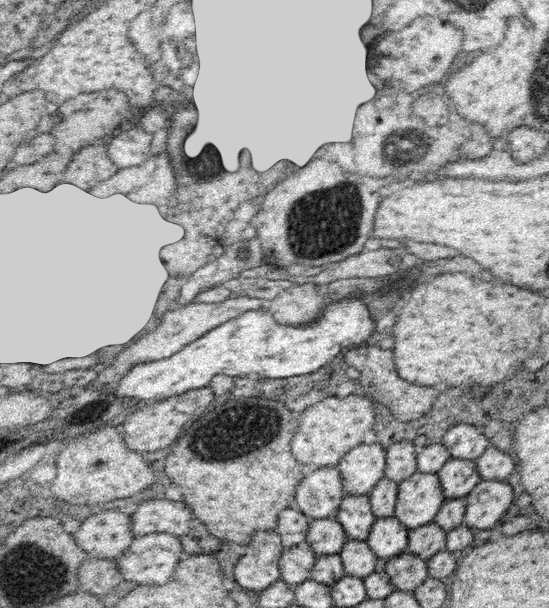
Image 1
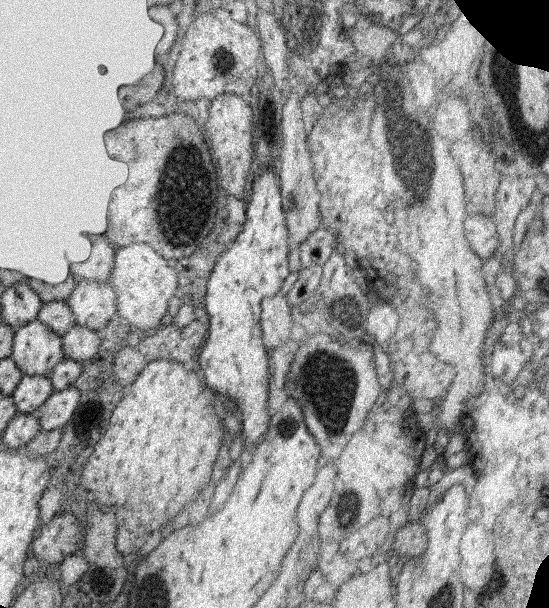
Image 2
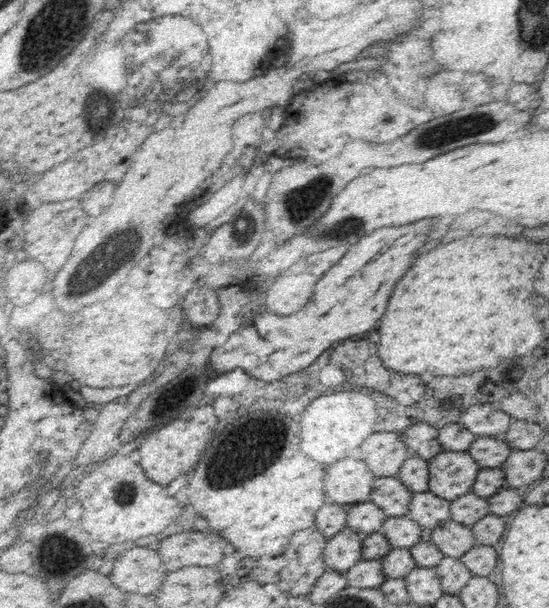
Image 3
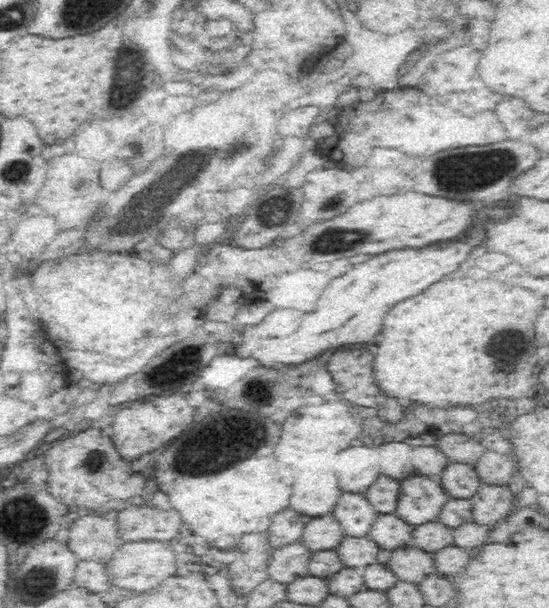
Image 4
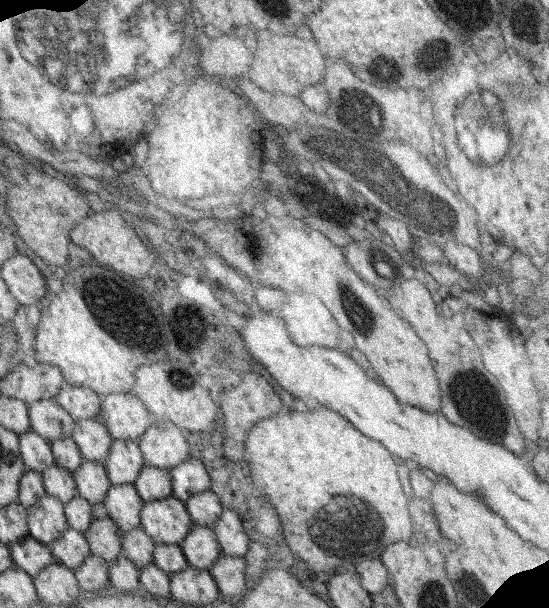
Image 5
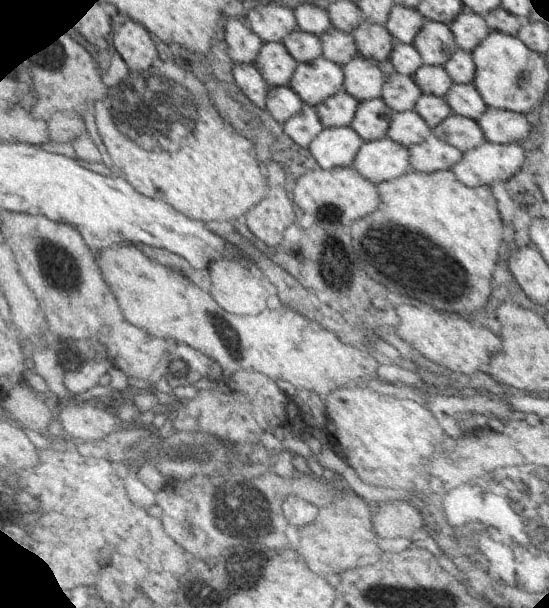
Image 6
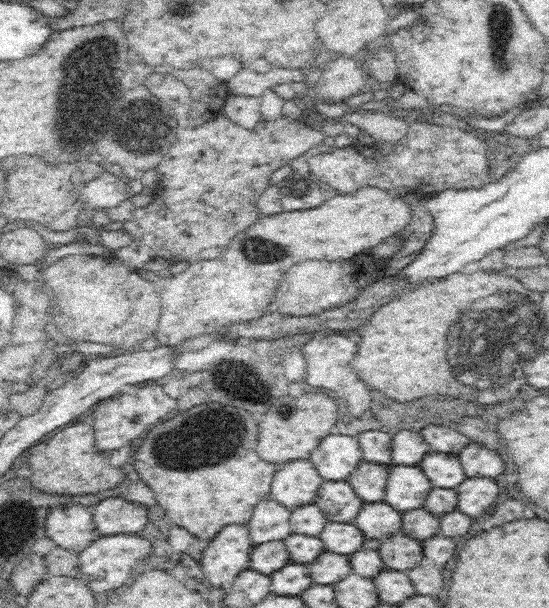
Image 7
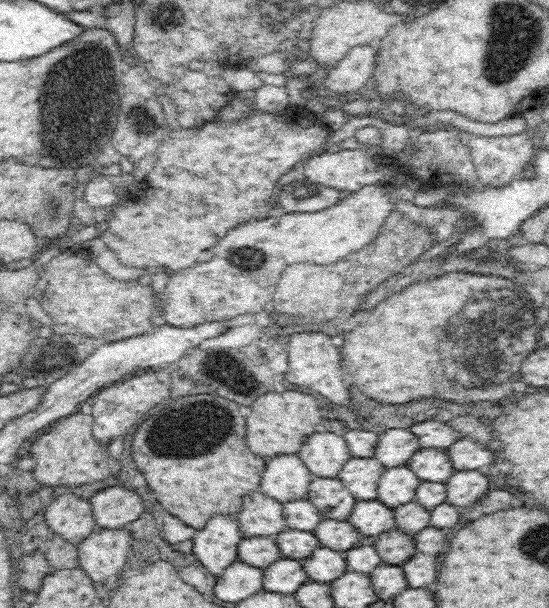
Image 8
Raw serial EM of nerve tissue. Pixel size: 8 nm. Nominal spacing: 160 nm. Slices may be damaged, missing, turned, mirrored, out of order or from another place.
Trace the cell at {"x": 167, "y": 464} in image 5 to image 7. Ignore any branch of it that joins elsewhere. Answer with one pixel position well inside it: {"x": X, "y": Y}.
{"x": 337, "y": 457}

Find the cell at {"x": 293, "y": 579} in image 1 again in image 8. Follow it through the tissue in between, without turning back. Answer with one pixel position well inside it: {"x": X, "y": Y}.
{"x": 260, "y": 552}

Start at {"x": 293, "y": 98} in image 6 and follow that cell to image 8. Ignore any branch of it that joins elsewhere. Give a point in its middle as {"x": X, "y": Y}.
{"x": 395, "y": 448}

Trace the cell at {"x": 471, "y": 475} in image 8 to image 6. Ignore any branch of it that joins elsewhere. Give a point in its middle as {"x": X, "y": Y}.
{"x": 270, "y": 21}

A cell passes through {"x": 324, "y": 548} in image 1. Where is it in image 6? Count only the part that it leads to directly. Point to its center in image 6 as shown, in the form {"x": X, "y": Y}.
{"x": 409, "y": 128}

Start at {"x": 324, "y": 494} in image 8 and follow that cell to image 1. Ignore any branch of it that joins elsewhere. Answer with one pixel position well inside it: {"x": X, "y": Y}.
{"x": 355, "y": 516}

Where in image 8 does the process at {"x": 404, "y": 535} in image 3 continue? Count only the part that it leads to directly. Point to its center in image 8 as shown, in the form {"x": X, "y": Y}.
{"x": 336, "y": 535}

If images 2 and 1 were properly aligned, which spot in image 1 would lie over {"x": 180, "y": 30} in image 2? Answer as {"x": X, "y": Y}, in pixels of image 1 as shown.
{"x": 85, "y": 514}

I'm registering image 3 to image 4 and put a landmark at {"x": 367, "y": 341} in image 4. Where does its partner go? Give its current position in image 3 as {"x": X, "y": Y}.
{"x": 366, "y": 326}

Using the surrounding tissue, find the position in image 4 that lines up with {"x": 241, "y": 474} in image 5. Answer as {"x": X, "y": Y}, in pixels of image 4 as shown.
{"x": 406, "y": 410}

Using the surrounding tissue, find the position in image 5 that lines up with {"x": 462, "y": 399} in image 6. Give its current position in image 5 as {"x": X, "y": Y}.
{"x": 119, "y": 178}

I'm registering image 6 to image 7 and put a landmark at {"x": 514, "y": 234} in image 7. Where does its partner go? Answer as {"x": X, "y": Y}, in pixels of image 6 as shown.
{"x": 65, "y": 163}

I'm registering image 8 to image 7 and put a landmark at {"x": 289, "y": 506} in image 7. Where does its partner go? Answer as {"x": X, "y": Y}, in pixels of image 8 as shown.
{"x": 287, "y": 505}

